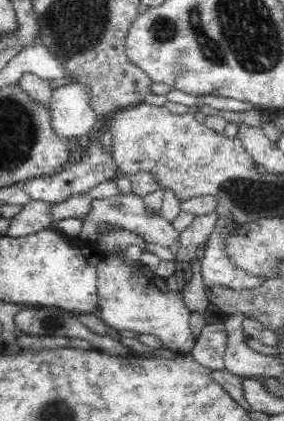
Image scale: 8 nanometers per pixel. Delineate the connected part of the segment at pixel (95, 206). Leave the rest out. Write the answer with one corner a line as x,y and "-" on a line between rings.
114,190
109,196
97,198
92,201
91,211
83,217
77,217
81,220
81,238
90,242
95,242
98,229
103,226
115,226
115,229
123,229
140,235
147,244
162,245
171,248
177,240
177,230
171,226
171,222
165,220
162,215
150,215
143,198
137,196
133,191
129,194
123,194

